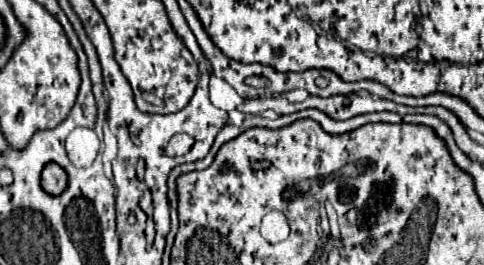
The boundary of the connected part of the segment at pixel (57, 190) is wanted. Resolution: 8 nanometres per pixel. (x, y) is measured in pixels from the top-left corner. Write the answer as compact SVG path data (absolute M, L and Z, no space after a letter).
M48 163L44 167L44 171L42 171L42 187L44 187L46 193L60 195L66 189L66 183L68 183L68 175L60 165Z

